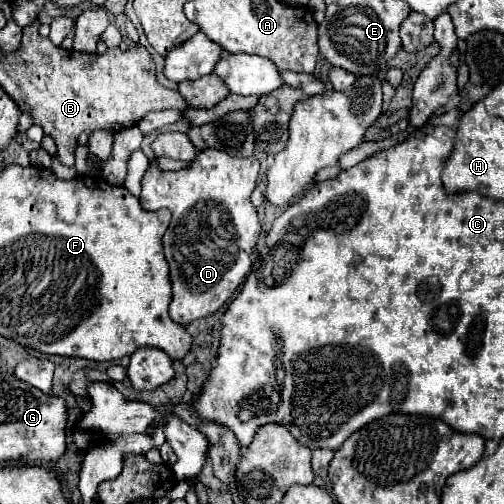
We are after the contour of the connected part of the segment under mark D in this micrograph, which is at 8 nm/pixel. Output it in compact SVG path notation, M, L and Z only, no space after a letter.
M215 148L203 150L191 164L191 168L169 172L161 170L157 158L149 162L149 168L141 180L141 196L139 202L145 210L169 208L173 220L163 236L165 258L171 268L171 284L173 284L173 300L169 306L169 314L179 324L189 324L197 318L211 316L217 312L241 286L245 274L251 268L251 250L259 240L261 224L257 218L257 210L251 204L249 196L257 184L259 174L259 158L235 158L227 156L227 152L219 152Z

